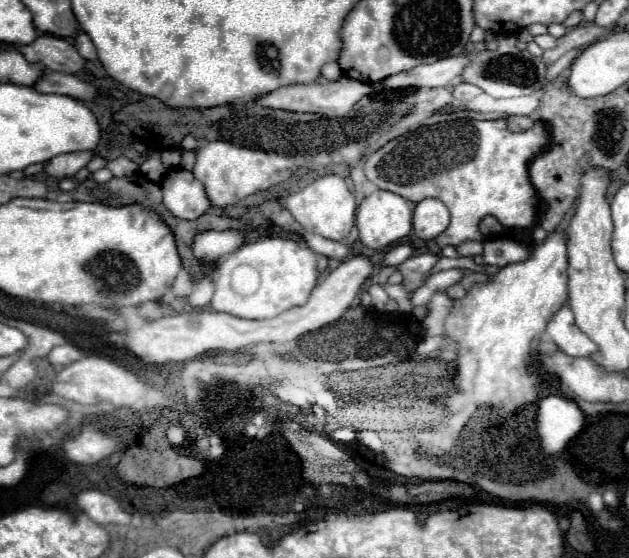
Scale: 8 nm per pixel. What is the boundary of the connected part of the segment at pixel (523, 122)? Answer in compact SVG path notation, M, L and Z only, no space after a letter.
M510 116L506 122L508 122L508 128L510 128L510 130L522 132L522 130L528 130L534 120L528 118L528 116Z

